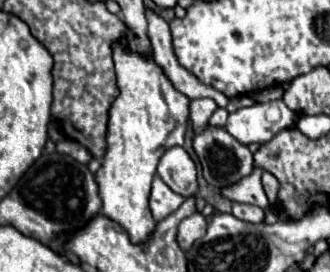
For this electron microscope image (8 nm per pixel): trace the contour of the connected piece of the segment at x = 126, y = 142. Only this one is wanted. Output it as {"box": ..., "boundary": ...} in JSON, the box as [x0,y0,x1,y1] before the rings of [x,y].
{"box":[96,44,190,244],"boundary":[[[114,44],[114,64],[120,96],[110,108],[108,148],[102,168],[96,172],[96,182],[100,186],[102,214],[118,222],[132,244],[144,244],[156,230],[156,220],[148,208],[152,178],[166,148],[184,142],[190,120],[190,98],[176,92],[162,68],[150,56],[140,56],[134,48],[126,52],[120,44]]]}

